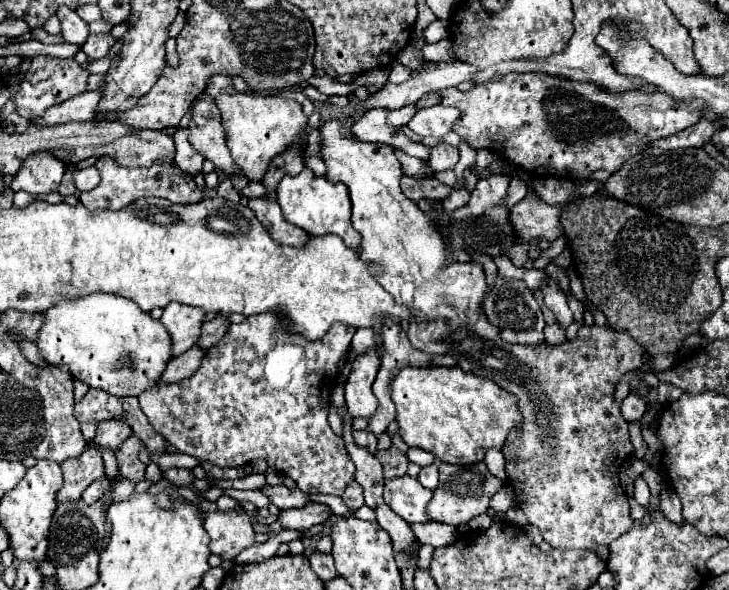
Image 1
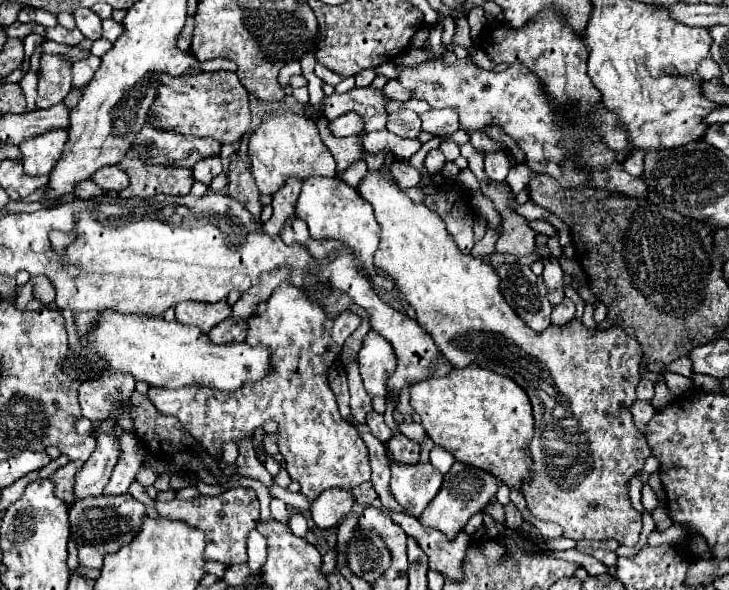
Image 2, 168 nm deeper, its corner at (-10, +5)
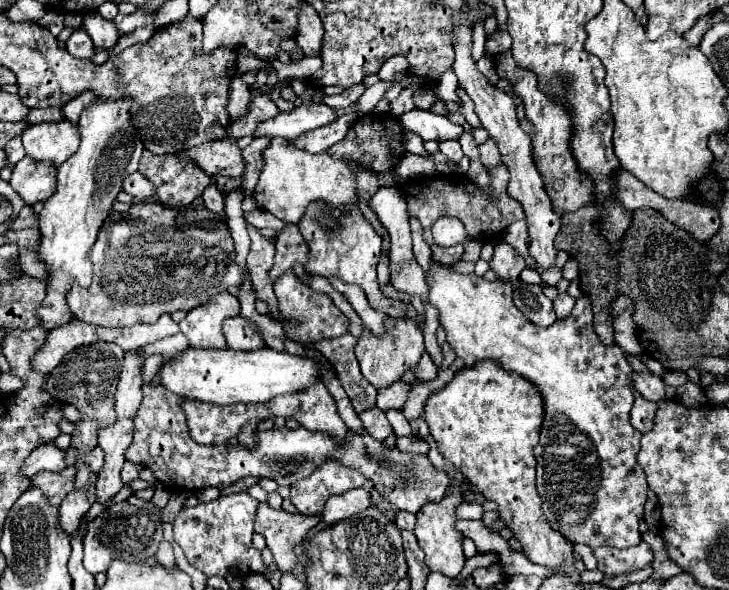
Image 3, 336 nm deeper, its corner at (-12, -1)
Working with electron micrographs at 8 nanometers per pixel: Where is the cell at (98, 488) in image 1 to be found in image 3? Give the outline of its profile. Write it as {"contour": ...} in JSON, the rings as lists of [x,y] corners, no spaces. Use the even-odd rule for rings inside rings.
{"contour":[[[126,462],[124,468],[122,468],[122,482],[124,482],[124,486],[128,486],[132,480],[136,480],[138,474],[142,472],[142,468],[144,468],[144,466],[140,466],[140,464]]]}

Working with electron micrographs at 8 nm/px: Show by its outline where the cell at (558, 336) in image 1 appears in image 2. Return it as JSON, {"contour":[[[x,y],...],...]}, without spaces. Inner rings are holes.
{"contour":[[[564,298],[564,300],[562,300],[560,304],[556,304],[554,310],[552,310],[552,324],[558,324],[558,326],[568,324],[568,322],[574,318],[574,312],[576,312],[574,302],[572,302],[570,298]]]}

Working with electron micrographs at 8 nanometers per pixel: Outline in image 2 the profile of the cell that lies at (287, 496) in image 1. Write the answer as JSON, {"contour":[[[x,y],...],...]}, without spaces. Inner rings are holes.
{"contour":[[[252,436],[244,438],[240,446],[240,456],[236,460],[238,466],[238,474],[240,476],[248,476],[254,480],[260,480],[264,486],[270,486],[274,482],[274,478],[268,474],[268,470],[264,468],[262,462],[256,460],[256,452],[254,452],[254,444],[252,444]]]}

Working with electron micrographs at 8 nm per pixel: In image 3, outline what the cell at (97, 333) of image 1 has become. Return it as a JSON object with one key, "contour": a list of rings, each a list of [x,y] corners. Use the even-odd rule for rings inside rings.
{"contour":[[[188,346],[186,350],[170,356],[160,366],[156,378],[164,388],[168,388],[170,392],[182,398],[228,406],[238,402],[244,402],[244,404],[266,402],[280,394],[304,390],[320,378],[320,372],[314,360],[302,358],[302,356],[290,356],[286,352],[278,352],[268,346],[254,352],[242,352],[232,348],[216,350],[216,348]]]}

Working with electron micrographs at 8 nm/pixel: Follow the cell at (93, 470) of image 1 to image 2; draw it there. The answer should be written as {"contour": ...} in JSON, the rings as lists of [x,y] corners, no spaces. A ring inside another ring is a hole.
{"contour":[[[70,460],[66,466],[58,468],[50,480],[54,480],[54,496],[62,502],[70,502],[74,498],[74,474],[82,468],[80,460]]]}

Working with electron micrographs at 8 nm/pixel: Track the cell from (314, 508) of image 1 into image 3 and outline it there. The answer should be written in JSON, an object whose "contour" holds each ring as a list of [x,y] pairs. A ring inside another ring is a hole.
{"contour":[[[352,488],[344,494],[328,498],[328,504],[322,512],[322,522],[324,524],[336,524],[340,520],[352,518],[354,514],[366,510],[370,506],[370,492],[368,488]]]}

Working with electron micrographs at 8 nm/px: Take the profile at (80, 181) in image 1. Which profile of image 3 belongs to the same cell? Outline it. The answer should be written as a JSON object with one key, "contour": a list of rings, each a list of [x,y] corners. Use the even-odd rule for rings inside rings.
{"contour":[[[134,172],[130,176],[126,176],[122,190],[130,196],[134,196],[138,202],[144,202],[148,198],[152,198],[152,182],[148,182],[144,176],[140,176],[140,172]]]}

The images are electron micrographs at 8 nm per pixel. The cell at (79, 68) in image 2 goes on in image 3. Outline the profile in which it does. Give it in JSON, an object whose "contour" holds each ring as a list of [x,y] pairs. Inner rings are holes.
{"contour":[[[82,92],[82,94],[78,94],[78,96],[72,98],[68,104],[62,106],[64,116],[66,116],[72,124],[76,124],[78,118],[80,118],[80,112],[82,112],[94,98],[96,98],[96,96],[92,96],[92,92]]]}

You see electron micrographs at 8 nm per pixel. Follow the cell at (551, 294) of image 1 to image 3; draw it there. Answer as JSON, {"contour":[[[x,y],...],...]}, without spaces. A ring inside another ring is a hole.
{"contour":[[[456,10],[452,14],[452,22],[454,22],[454,52],[456,52],[456,60],[454,60],[454,72],[458,76],[458,84],[466,90],[466,94],[472,98],[474,106],[476,106],[476,114],[482,122],[482,126],[488,130],[490,138],[498,144],[500,154],[502,154],[502,162],[508,166],[510,170],[510,184],[508,184],[508,194],[516,200],[520,200],[520,204],[524,206],[526,212],[526,220],[528,220],[528,234],[532,238],[530,244],[530,256],[534,260],[534,264],[540,270],[548,270],[554,268],[554,260],[556,260],[556,248],[554,248],[554,238],[560,230],[560,216],[554,212],[550,196],[544,190],[544,182],[542,176],[532,160],[532,148],[530,148],[530,136],[526,136],[526,132],[520,128],[518,118],[516,118],[516,104],[514,98],[500,90],[498,86],[490,84],[490,80],[478,72],[476,62],[472,58],[472,26],[466,20],[466,12]]]}

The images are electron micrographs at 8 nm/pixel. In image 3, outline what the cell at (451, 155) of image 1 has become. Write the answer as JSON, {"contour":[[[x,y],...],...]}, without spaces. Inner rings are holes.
{"contour":[[[448,140],[448,142],[442,142],[440,144],[440,152],[448,158],[448,160],[452,160],[452,162],[460,162],[462,160],[462,146],[460,146],[460,142],[458,140]]]}

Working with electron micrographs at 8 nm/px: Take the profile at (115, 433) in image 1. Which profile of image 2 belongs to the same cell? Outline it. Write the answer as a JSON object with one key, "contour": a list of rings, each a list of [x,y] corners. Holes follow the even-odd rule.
{"contour":[[[98,434],[96,440],[98,440],[98,446],[96,446],[94,454],[90,456],[90,460],[84,462],[82,470],[76,474],[74,500],[66,502],[68,506],[72,506],[78,498],[102,496],[104,486],[108,484],[110,474],[118,462],[120,438],[108,436],[108,434]]]}

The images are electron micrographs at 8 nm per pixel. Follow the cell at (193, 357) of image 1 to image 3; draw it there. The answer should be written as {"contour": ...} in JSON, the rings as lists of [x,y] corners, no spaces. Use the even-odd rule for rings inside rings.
{"contour":[[[234,316],[224,320],[224,338],[226,344],[234,350],[258,350],[264,348],[264,340],[258,334],[258,326],[242,316]]]}

